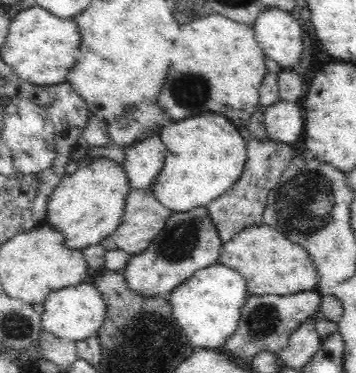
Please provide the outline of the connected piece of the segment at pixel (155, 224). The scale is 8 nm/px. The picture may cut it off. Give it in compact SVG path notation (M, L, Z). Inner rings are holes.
M131 188L126 196L123 214L118 227L111 233L117 248L128 252L130 255L137 255L143 252L151 241L162 231L172 211L165 208L151 192L150 188Z

